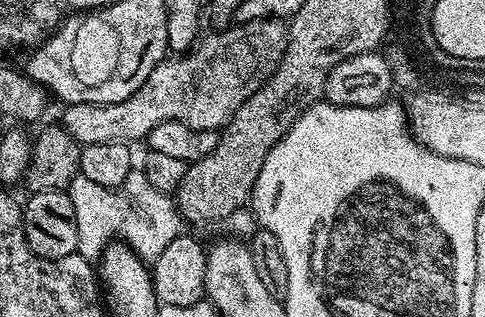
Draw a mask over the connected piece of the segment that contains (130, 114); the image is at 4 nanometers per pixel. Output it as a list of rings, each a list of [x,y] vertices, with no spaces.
[[[263,18],[243,24],[232,24],[212,33],[216,34],[205,33],[188,53],[165,57],[164,61],[156,65],[154,72],[150,72],[142,88],[126,96],[126,100],[114,104],[65,105],[62,119],[64,131],[74,136],[74,140],[79,142],[81,147],[101,146],[107,142],[135,144],[139,138],[140,141],[147,139],[148,133],[166,120],[178,120],[195,130],[219,131],[232,119],[234,112],[238,112],[242,103],[251,94],[258,92],[258,88],[262,88],[262,84],[266,84],[268,77],[276,71],[286,52],[288,28],[281,19]]]

